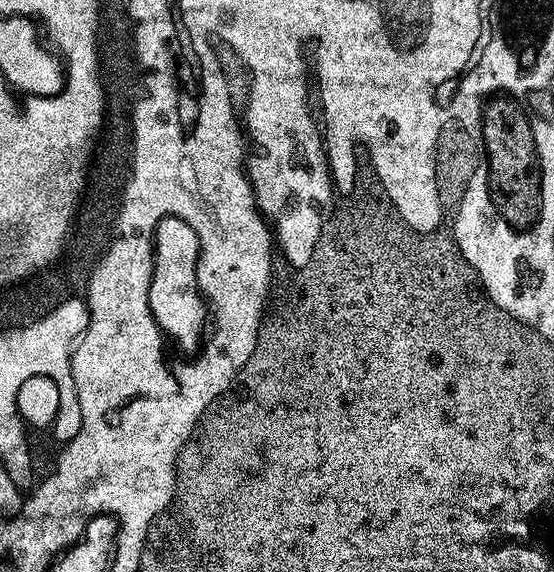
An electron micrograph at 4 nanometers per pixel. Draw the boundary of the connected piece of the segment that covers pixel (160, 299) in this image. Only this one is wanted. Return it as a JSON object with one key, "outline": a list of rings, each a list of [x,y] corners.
{"outline":[[[175,220],[175,234],[169,238],[169,232],[163,234],[163,242],[161,242],[161,234],[159,234],[159,256],[157,256],[157,275],[153,272],[153,280],[148,282],[149,288],[149,304],[154,307],[154,313],[157,315],[157,324],[161,326],[164,334],[172,343],[175,342],[183,350],[192,350],[192,352],[198,351],[201,346],[201,339],[204,337],[203,325],[208,325],[209,322],[209,306],[205,301],[204,295],[197,289],[197,287],[186,280],[180,280],[180,282],[164,282],[161,279],[168,274],[174,275],[179,272],[179,264],[185,264],[185,248],[195,248],[195,242],[197,238],[191,238],[193,232],[197,232],[187,220]]]}

